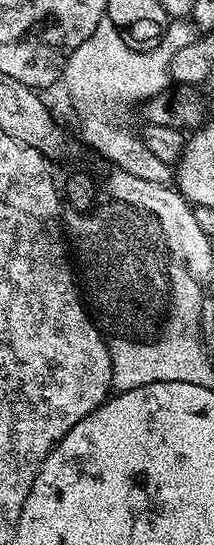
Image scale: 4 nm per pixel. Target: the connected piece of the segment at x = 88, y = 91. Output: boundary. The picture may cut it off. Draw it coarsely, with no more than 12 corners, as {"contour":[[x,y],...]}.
{"contour":[[105,16],[69,56],[61,86],[100,159],[166,186],[172,167],[125,117],[172,85],[194,42],[171,20],[134,50]]}

